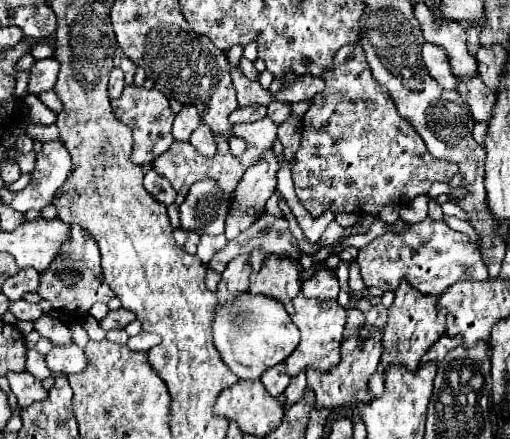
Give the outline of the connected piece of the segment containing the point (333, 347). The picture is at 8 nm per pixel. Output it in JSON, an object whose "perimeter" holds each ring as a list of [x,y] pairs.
{"perimeter":[[[297,295],[293,299],[295,315],[291,317],[293,323],[301,331],[301,341],[291,357],[285,359],[285,371],[295,377],[301,369],[313,365],[319,371],[329,371],[335,363],[339,363],[339,345],[343,339],[343,329],[347,321],[347,311],[337,301],[321,301],[321,299],[307,299],[305,295]]]}

